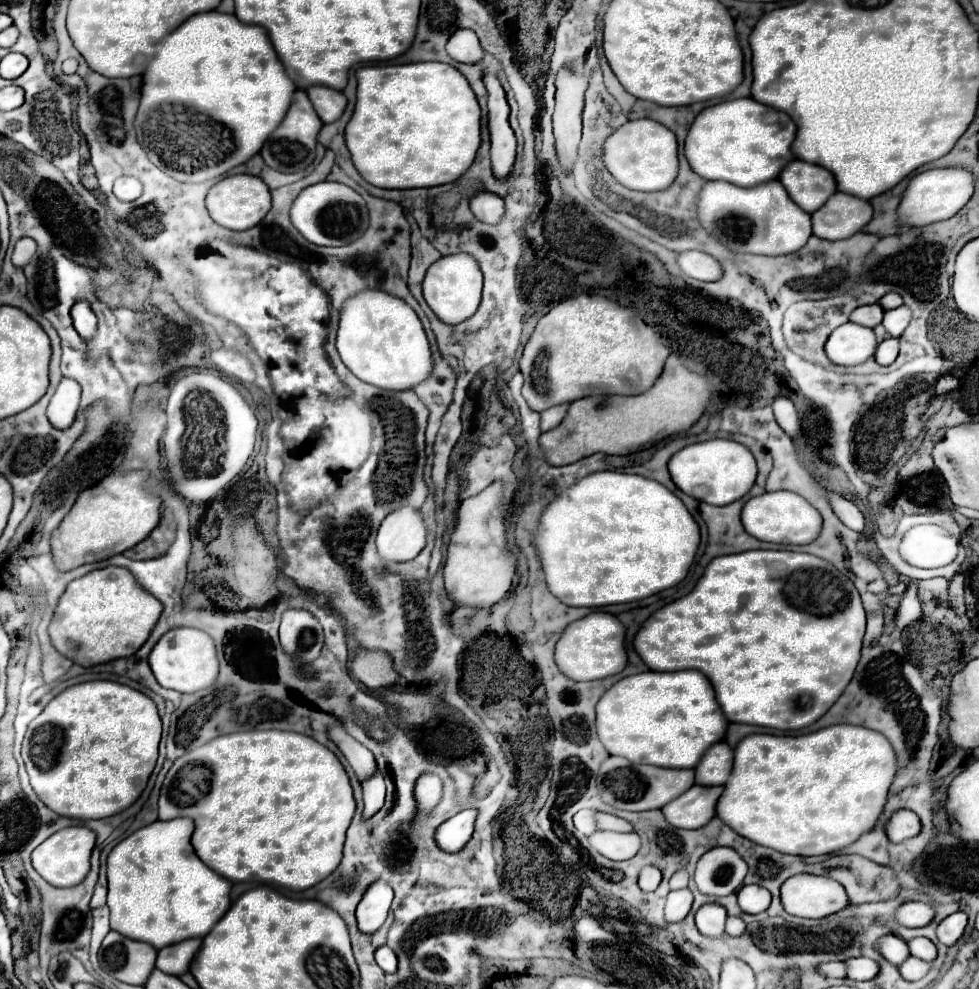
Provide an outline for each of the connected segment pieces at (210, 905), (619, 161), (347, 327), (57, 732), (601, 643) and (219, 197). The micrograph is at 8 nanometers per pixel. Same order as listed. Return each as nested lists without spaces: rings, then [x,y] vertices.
[[[180,817],[172,821],[156,821],[134,831],[130,837],[122,839],[108,855],[108,909],[110,909],[110,929],[134,941],[144,941],[154,949],[164,945],[174,945],[176,941],[186,941],[192,937],[204,937],[216,925],[216,921],[230,907],[230,887],[232,883],[204,865],[192,845],[190,837],[194,831],[194,821]]]
[[[652,119],[628,121],[604,141],[602,161],[620,185],[634,191],[662,191],[672,185],[678,173],[676,135]]]
[[[364,289],[344,301],[336,349],[342,363],[362,381],[380,389],[406,391],[428,379],[432,357],[426,333],[414,309],[382,289]]]
[[[88,681],[64,689],[28,725],[22,743],[22,759],[26,763],[32,789],[54,813],[82,821],[106,819],[128,809],[144,791],[158,759],[160,733],[162,721],[158,717],[156,703],[150,697],[128,685],[112,681]]]
[[[590,613],[574,623],[570,623],[556,643],[554,659],[560,673],[572,677],[574,681],[594,681],[616,675],[626,665],[624,651],[624,625],[610,613]]]
[[[232,175],[218,181],[206,195],[206,207],[210,217],[232,231],[246,231],[248,227],[258,225],[264,215],[270,211],[270,189],[268,185],[254,175]]]

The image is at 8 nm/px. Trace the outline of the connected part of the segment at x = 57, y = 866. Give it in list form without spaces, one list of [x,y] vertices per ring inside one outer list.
[[[66,827],[54,835],[50,835],[44,843],[40,843],[32,851],[32,867],[46,879],[50,885],[56,887],[72,887],[84,881],[90,871],[90,853],[94,847],[96,835],[88,827]]]

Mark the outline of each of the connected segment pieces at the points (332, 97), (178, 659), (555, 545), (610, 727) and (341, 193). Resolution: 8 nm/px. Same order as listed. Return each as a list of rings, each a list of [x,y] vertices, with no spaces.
[[[312,85],[312,89],[306,89],[306,93],[322,123],[334,123],[344,113],[346,97],[342,91],[328,89],[324,85]]]
[[[176,627],[164,633],[160,641],[154,645],[154,649],[150,651],[148,663],[156,681],[162,687],[180,693],[196,693],[200,689],[206,689],[218,677],[218,659],[216,659],[216,647],[212,637],[192,627]]]
[[[596,471],[550,501],[534,531],[548,591],[570,607],[630,603],[678,585],[698,551],[700,529],[684,503],[642,475]]]
[[[694,669],[676,671],[676,673],[656,673],[644,671],[632,677],[620,679],[612,685],[596,705],[596,729],[602,745],[610,755],[620,755],[628,761],[648,763],[670,769],[694,769],[700,757],[710,745],[722,741],[726,735],[728,721],[722,715],[722,709],[714,697],[710,681]]]
[[[322,181],[306,187],[296,197],[290,209],[290,221],[310,243],[338,247],[338,245],[348,245],[364,235],[364,231],[368,229],[368,209],[364,199],[348,185]]]

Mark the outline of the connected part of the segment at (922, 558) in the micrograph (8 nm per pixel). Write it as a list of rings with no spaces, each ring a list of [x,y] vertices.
[[[916,525],[904,533],[900,555],[914,567],[944,567],[958,555],[958,545],[950,545],[950,541],[952,535],[938,525]]]

